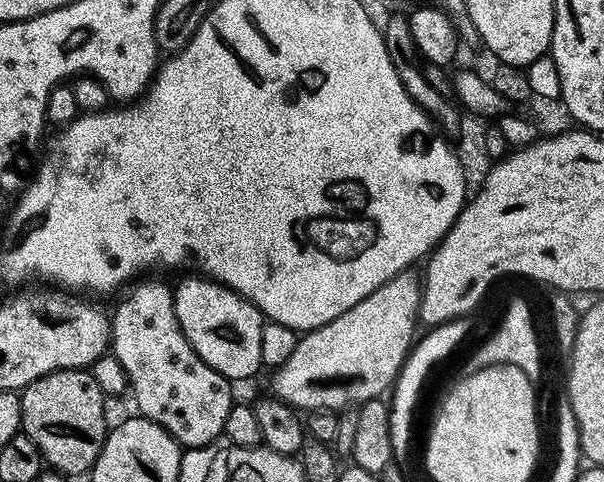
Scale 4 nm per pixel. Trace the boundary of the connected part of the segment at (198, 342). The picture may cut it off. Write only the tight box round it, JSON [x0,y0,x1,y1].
[172,277,266,384]

